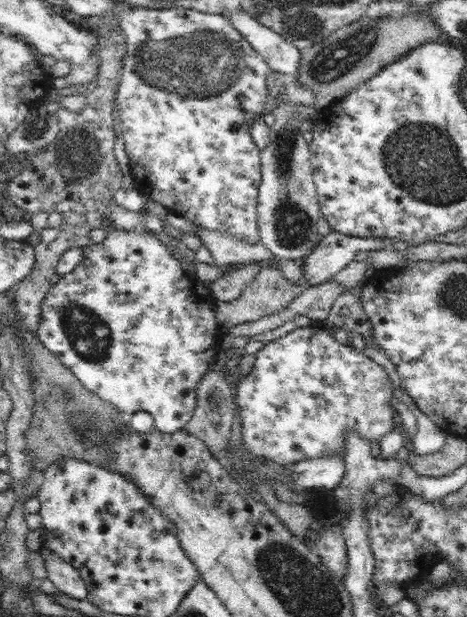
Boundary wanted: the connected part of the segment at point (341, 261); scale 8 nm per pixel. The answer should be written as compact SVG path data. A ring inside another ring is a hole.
M331 230L325 238L321 238L321 244L315 248L315 252L305 258L305 282L309 286L323 284L327 280L333 280L353 258L357 252L377 252L377 250L389 250L389 240L363 240L353 238L347 234L341 234L337 230Z

